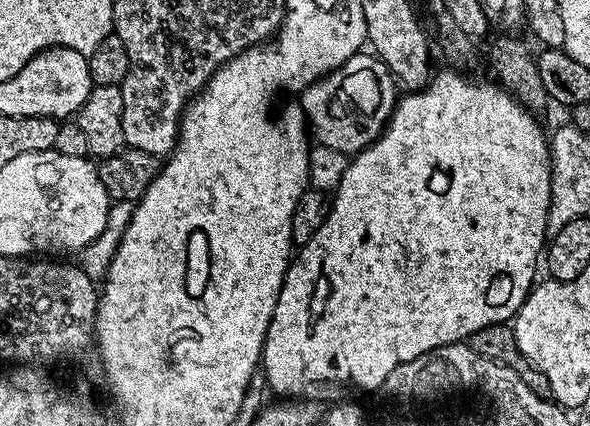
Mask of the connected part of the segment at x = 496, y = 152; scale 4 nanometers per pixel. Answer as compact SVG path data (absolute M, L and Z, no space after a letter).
M445 69L445 70L443 70L443 71L442 71L442 73L437 73L437 72L434 72L434 73L433 73L433 74L432 74L432 77L431 77L431 80L430 80L430 82L429 82L429 84L428 84L428 85L426 85L426 86L425 86L425 88L423 88L423 89L418 89L418 90L416 90L416 91L409 91L409 92L406 92L406 93L405 93L405 94L404 94L404 96L402 96L402 97L401 97L401 98L400 98L400 100L398 100L398 102L397 102L397 105L396 105L396 107L394 107L394 109L393 109L393 114L391 114L391 115L390 115L390 117L389 117L389 124L388 124L388 125L386 125L386 127L385 127L385 130L384 130L384 131L382 131L382 132L381 132L381 135L380 135L380 137L378 137L378 138L377 138L377 140L376 140L376 141L372 141L372 142L371 142L371 144L370 144L370 145L369 145L369 146L368 146L368 147L367 147L367 148L366 148L366 149L362 149L362 150L361 150L361 152L360 152L360 153L358 153L358 154L356 154L356 156L354 156L354 157L353 157L353 158L352 158L352 160L350 160L350 163L349 163L349 166L348 166L348 167L347 167L347 171L345 171L345 172L344 172L344 173L343 173L343 179L342 179L342 180L341 180L341 182L340 182L340 183L339 183L339 187L338 187L338 188L337 188L337 189L336 189L336 191L335 191L335 192L334 192L334 193L333 193L333 194L332 194L332 197L331 197L331 200L332 200L332 202L333 202L333 206L332 206L332 207L331 207L331 211L330 211L330 212L329 212L329 214L328 214L328 215L327 215L327 223L323 223L323 227L319 227L319 231L315 231L315 235L311 235L311 239L310 239L310 240L309 240L309 242L307 242L307 243L306 243L306 244L305 244L305 245L303 245L303 246L300 246L300 248L298 248L298 249L297 249L297 250L296 250L296 253L295 253L295 256L294 256L294 257L293 257L293 258L292 258L292 260L290 260L290 262L289 262L289 270L288 270L288 271L287 271L287 272L286 272L286 273L285 273L285 278L284 278L284 279L283 279L283 287L282 287L282 288L281 288L281 290L280 290L280 291L279 291L279 299L278 299L278 300L277 300L277 302L276 302L276 303L275 303L275 315L274 315L274 316L273 316L273 318L272 318L272 319L271 319L271 323L270 323L270 324L269 324L269 326L268 326L268 327L267 327L267 335L266 335L266 336L265 336L265 346L264 346L264 347L263 347L263 351L262 351L262 352L261 352L261 365L262 365L262 366L263 366L263 372L264 372L264 374L265 374L265 384L266 384L266 386L268 386L268 388L269 388L269 389L270 389L270 390L272 390L272 392L273 392L273 389L274 389L274 391L275 391L275 392L277 392L277 393L278 393L278 394L277 394L277 395L276 395L276 396L277 396L277 397L278 397L278 398L281 398L281 399L320 399L320 400L322 400L322 401L324 401L324 402L326 402L326 403L329 403L329 402L332 402L332 401L333 401L333 400L334 400L334 398L333 398L333 399L332 399L332 397L333 397L333 396L335 396L335 395L336 395L336 393L337 393L337 392L339 392L339 391L340 391L340 389L369 389L369 391L376 391L376 390L377 390L377 389L378 389L378 388L379 388L379 387L380 387L380 386L381 386L381 385L382 385L382 384L383 384L383 383L384 383L384 381L385 381L385 380L386 380L386 379L387 379L387 375L391 375L391 371L395 371L395 367L396 367L396 366L397 366L397 365L402 365L402 364L403 364L403 363L411 363L411 359L419 359L419 355L423 355L423 354L424 354L424 353L426 353L426 352L427 352L427 351L431 351L431 350L432 350L432 349L438 349L438 348L439 348L439 347L443 347L443 346L444 346L444 345L456 345L456 344L458 344L458 343L461 343L461 342L464 342L464 341L465 341L465 340L466 340L466 339L468 339L468 337L470 337L470 336L471 336L471 335L475 335L475 331L479 331L479 330L480 330L480 329L482 329L482 328L483 328L483 327L487 327L487 326L488 326L488 325L500 325L500 324L502 324L502 323L509 323L509 322L512 322L512 320L513 320L513 318L514 318L514 317L516 317L516 315L517 315L517 312L518 312L518 311L520 311L520 309L521 309L521 304L523 304L523 303L524 303L524 301L525 301L525 299L526 299L526 297L528 297L528 296L529 296L529 290L530 290L530 289L532 289L532 288L533 288L533 286L534 286L534 284L535 284L535 278L533 278L533 276L535 276L535 275L536 275L536 273L537 273L537 261L538 261L538 265L539 265L539 258L540 258L540 257L541 257L541 256L542 256L542 253L543 253L543 250L544 250L544 249L545 249L545 248L546 248L546 245L547 245L547 238L546 238L546 235L545 235L545 228L546 228L546 227L547 227L547 215L548 215L548 214L549 214L549 208L550 208L550 207L551 207L551 163L550 163L550 162L549 162L549 143L548 143L548 140L547 140L547 137L546 137L546 134L544 134L544 135L543 135L543 134L541 134L541 125L540 125L540 123L539 123L539 122L537 122L537 121L536 121L536 119L535 119L535 118L533 118L533 117L536 117L536 116L534 116L534 114L533 114L533 113L532 113L532 112L530 112L530 110L528 110L528 109L526 109L526 108L525 108L525 106L524 106L524 105L522 105L522 104L521 104L521 102L520 102L520 101L518 101L518 100L517 100L517 98L516 98L516 97L514 97L514 96L513 96L513 94L511 94L511 93L508 93L508 91L507 91L507 90L506 90L506 89L502 89L502 88L501 88L501 86L500 86L500 84L497 84L497 83L494 83L494 82L493 82L493 81L492 81L492 80L490 80L490 81L491 81L491 82L489 82L489 81L472 81L472 79L471 79L471 78L469 78L469 77L464 77L464 75L463 75L463 74L461 74L461 73L456 73L456 71L455 71L455 70L453 70L453 69Z

